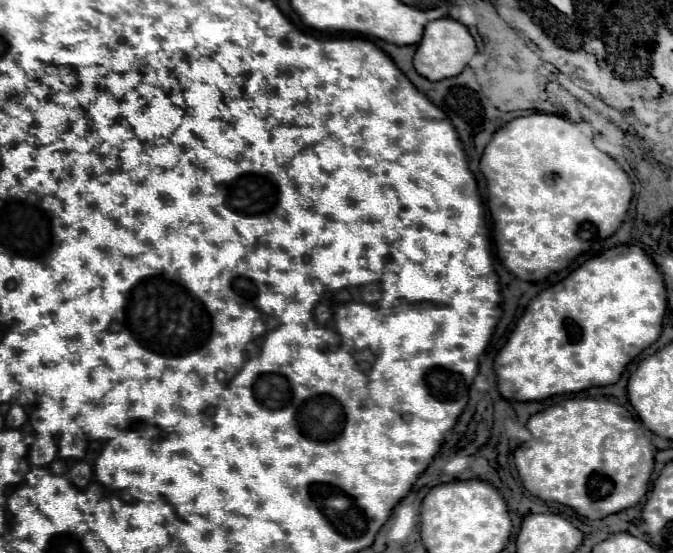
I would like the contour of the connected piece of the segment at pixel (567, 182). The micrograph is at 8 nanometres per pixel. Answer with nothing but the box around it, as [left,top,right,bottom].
[480,113,632,281]

